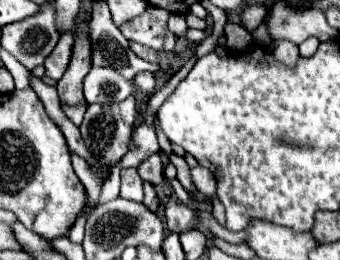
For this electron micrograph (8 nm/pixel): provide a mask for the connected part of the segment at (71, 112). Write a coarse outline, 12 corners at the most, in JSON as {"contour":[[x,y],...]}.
{"contour":[[63,106],[67,118],[75,126],[82,123],[85,108],[83,106]]}

